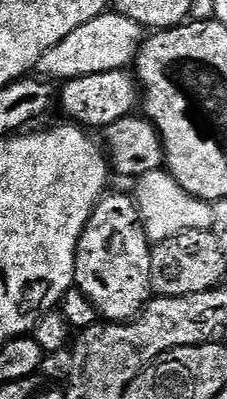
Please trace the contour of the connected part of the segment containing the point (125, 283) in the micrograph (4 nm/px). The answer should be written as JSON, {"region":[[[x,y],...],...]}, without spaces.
{"region":[[[101,198],[88,226],[82,231],[76,248],[74,285],[84,292],[86,299],[90,299],[105,322],[123,323],[133,321],[153,296],[150,279],[153,242],[146,235],[135,200],[128,199],[124,209],[110,207],[108,200]]]}

